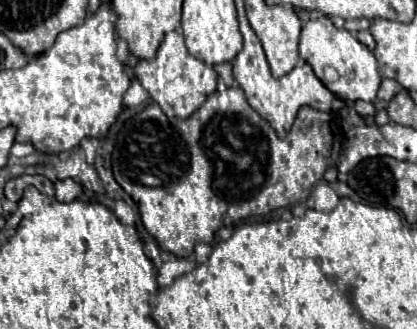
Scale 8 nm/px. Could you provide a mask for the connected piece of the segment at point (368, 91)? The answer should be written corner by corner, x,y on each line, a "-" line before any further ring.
326,16
318,20
310,20
302,28
300,36
300,56
312,66
314,74
324,82
324,86
334,92
342,102
374,102
376,92
380,88
380,72
378,72
378,62
374,54
358,42
348,30
336,28

